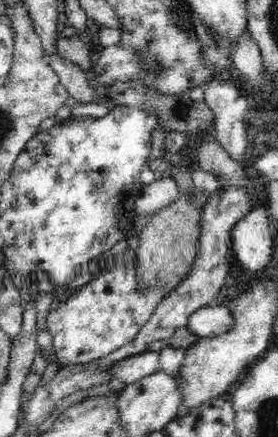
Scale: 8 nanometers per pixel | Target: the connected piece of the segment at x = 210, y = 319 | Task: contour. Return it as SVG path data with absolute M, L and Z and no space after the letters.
M228 306L224 308L202 307L190 315L186 327L198 338L214 338L231 330L235 321L235 315Z

